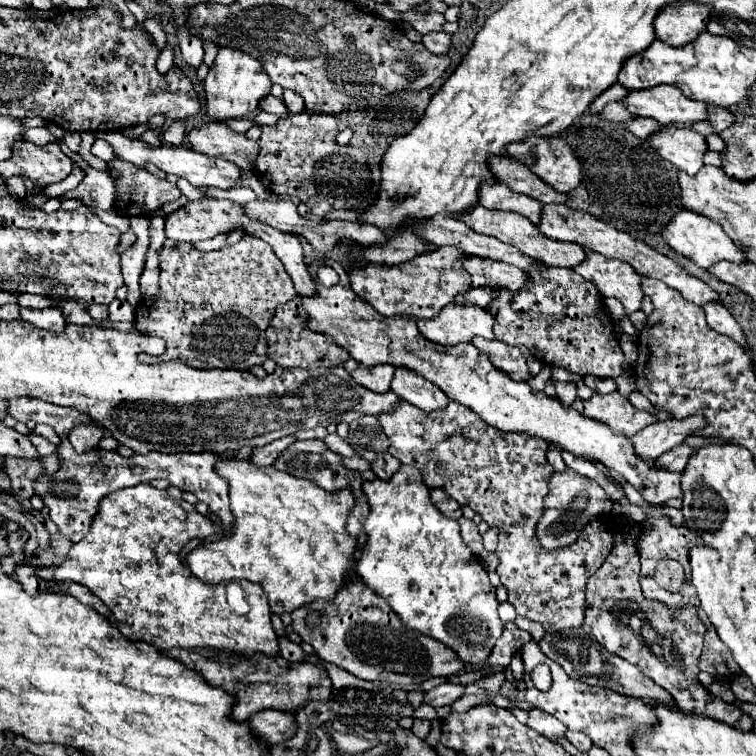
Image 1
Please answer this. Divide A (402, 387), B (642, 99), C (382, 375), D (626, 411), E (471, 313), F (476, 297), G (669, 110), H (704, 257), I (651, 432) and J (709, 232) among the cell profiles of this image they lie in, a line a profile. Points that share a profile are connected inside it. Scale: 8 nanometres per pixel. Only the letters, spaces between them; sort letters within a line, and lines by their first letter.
A
B G
C
D
E
F
H J
I

